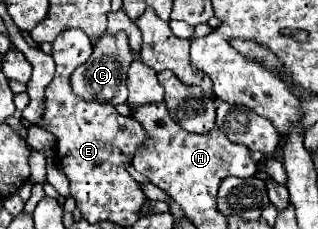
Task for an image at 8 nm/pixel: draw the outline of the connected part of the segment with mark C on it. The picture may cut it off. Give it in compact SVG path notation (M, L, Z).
M116 34L116 36L100 36L98 42L94 44L92 56L72 72L70 86L76 90L76 96L84 100L96 100L96 102L108 102L112 106L118 106L126 102L128 90L126 90L126 70L132 64L132 52L128 48L128 38L126 34Z

